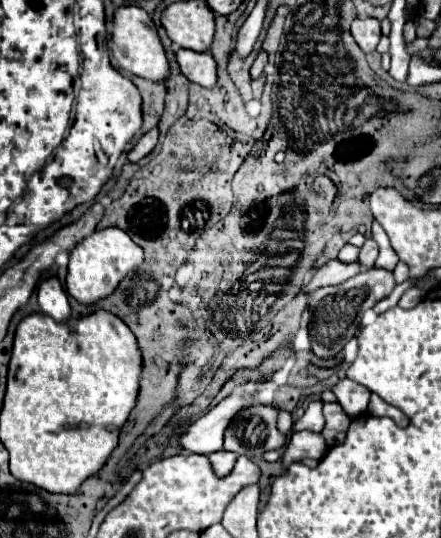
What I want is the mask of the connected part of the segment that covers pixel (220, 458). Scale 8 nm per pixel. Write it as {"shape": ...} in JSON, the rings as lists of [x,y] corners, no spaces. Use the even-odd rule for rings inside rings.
{"shape":[[[216,451],[208,457],[210,465],[212,465],[212,471],[216,471],[218,477],[226,477],[228,471],[232,471],[237,458],[238,455],[230,453],[230,451]]]}

